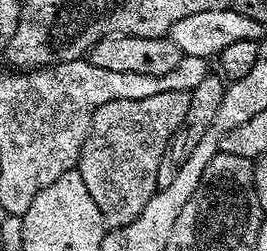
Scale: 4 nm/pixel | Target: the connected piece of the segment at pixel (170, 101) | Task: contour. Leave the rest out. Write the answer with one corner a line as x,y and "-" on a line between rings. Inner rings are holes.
162,90
147,98
131,96
124,100
112,100
90,117
90,131
82,145
76,167
84,180
104,224
111,230
124,224
132,224
144,204
152,200
158,189
160,160
170,143
170,137
180,128
188,112
189,93
182,90

